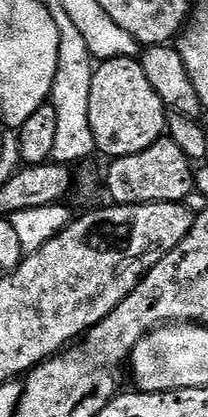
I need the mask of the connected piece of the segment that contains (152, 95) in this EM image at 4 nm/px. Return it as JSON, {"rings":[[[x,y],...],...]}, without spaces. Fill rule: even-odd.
{"rings":[[[115,57],[95,66],[90,92],[90,125],[93,127],[96,148],[108,159],[146,151],[165,136],[169,110],[164,100],[146,79],[146,71],[135,57]]]}

